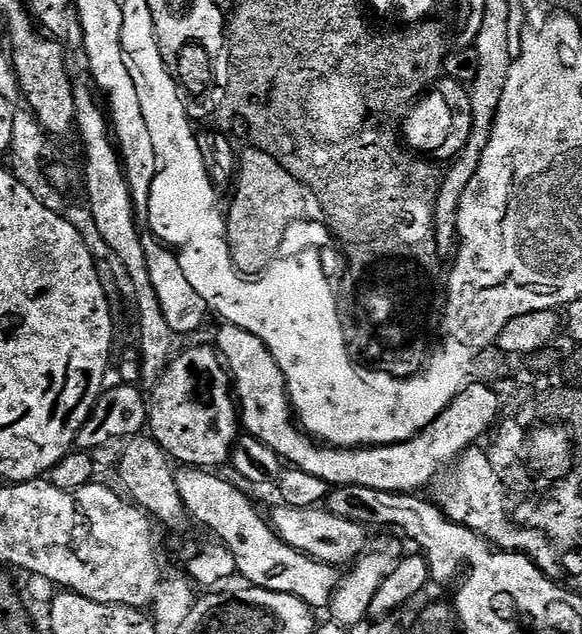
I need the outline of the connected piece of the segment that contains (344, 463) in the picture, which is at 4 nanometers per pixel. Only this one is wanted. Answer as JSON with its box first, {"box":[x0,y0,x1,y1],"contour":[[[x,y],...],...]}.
{"box":[216,324,500,494],"contour":[[[223,324],[221,328],[216,349],[232,378],[232,389],[240,406],[241,428],[278,453],[283,462],[295,469],[308,471],[308,475],[316,475],[316,479],[324,479],[328,487],[351,485],[407,494],[422,491],[422,488],[425,490],[470,445],[479,444],[483,440],[481,437],[490,428],[495,428],[500,417],[495,410],[493,388],[489,384],[473,383],[474,385],[467,384],[459,391],[435,421],[428,423],[428,427],[424,427],[407,441],[373,447],[320,447],[319,442],[296,427],[293,420],[290,422],[282,417],[262,417],[262,377],[266,380],[267,391],[272,396],[281,398],[284,382],[280,367],[266,344],[256,335],[235,325]]]}

